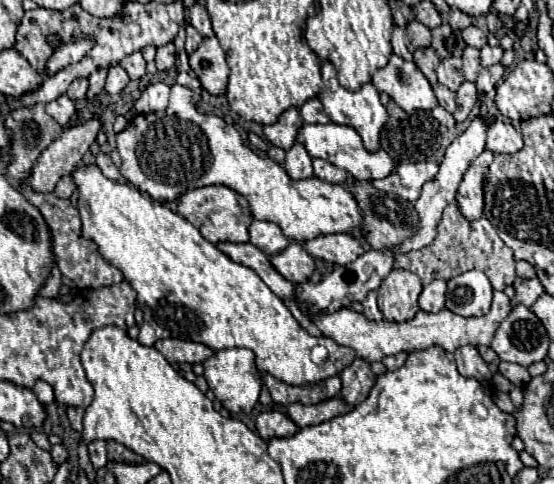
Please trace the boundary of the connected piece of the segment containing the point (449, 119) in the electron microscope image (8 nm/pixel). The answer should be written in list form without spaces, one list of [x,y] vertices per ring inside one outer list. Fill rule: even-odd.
[[[436,105],[436,107],[432,109],[432,115],[434,115],[434,119],[436,119],[440,125],[446,125],[446,127],[454,127],[454,125],[456,125],[454,117],[452,117],[444,107],[440,107],[440,105]]]

